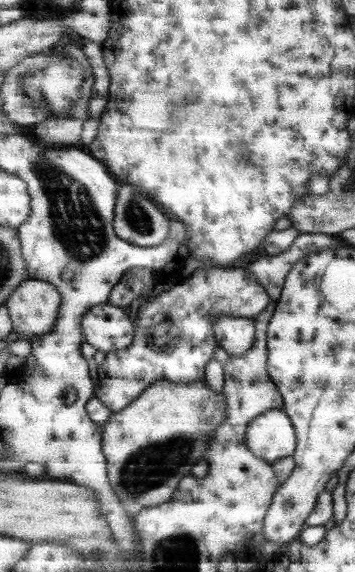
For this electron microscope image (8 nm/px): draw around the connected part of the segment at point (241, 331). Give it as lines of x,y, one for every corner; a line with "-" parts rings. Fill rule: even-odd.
222,315
212,325
219,345
228,354
244,355
252,349
256,335
255,319

